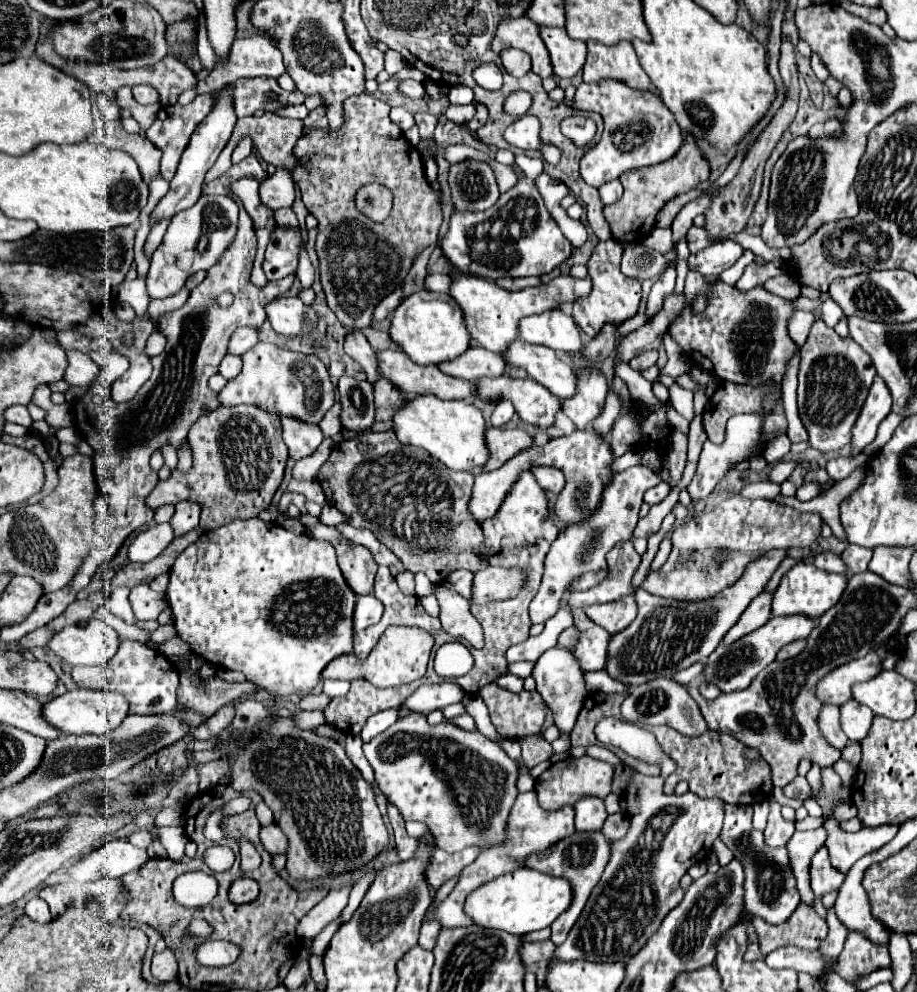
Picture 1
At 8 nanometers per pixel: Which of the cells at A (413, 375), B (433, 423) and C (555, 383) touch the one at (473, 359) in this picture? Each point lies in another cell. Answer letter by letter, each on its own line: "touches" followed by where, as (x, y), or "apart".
A: touches (454, 375)
B: apart
C: touches (503, 361)

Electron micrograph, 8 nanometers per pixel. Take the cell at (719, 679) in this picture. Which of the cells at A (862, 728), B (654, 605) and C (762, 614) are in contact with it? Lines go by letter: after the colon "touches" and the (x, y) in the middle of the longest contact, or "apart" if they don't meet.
A: apart
B: touches (713, 652)
C: touches (745, 635)

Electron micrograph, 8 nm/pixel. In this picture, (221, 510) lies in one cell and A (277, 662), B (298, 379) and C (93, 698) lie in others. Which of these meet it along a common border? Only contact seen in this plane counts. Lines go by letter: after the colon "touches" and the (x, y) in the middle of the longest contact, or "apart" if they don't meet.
A: touches (229, 522)
B: touches (254, 404)
C: apart

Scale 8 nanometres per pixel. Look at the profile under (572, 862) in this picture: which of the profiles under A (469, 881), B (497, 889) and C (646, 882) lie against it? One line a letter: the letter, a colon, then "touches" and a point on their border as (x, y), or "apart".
A: touches (548, 847)
B: touches (557, 877)
C: touches (589, 895)

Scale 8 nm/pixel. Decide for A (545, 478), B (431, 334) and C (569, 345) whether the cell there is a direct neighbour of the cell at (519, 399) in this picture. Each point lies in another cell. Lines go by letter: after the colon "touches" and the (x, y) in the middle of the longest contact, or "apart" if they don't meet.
A: apart
B: apart
C: apart

